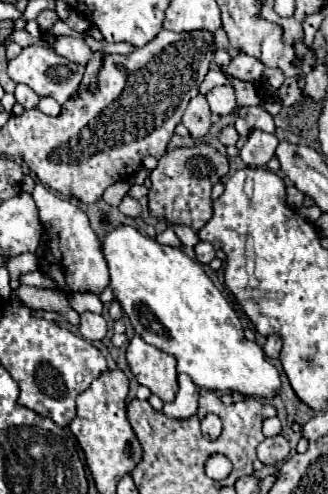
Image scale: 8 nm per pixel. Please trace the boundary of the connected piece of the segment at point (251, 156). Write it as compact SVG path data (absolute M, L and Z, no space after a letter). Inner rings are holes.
M252 127L248 141L240 151L240 157L250 167L264 167L274 157L276 145L278 145L278 139L272 133L264 133Z

